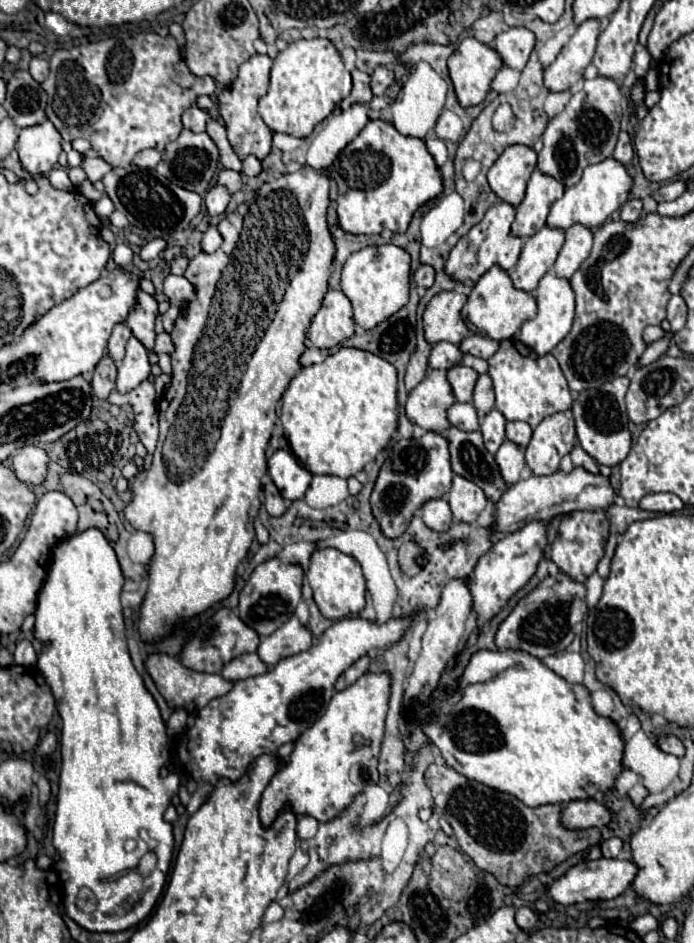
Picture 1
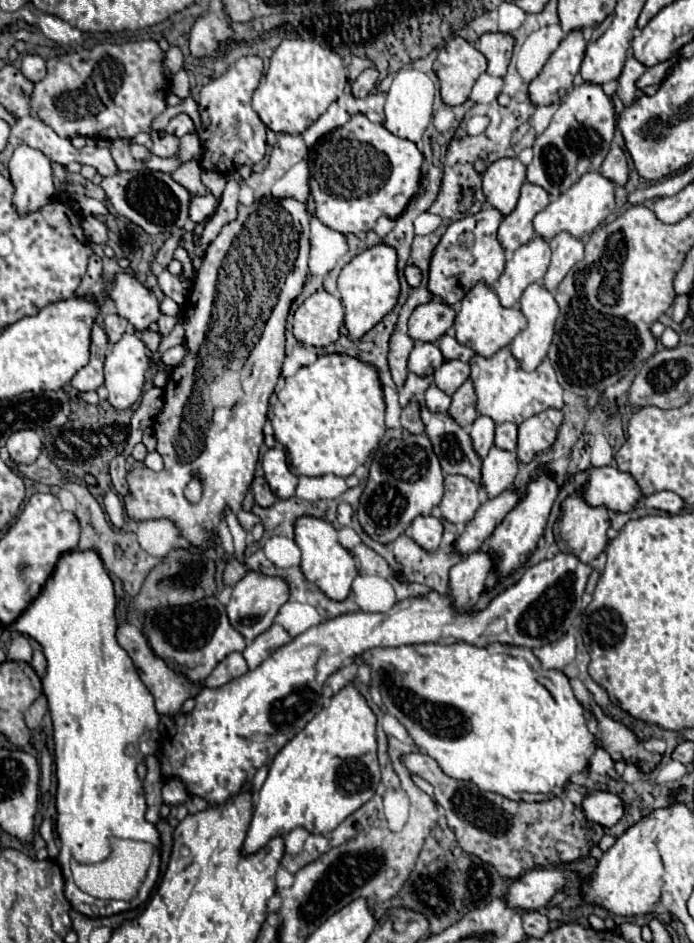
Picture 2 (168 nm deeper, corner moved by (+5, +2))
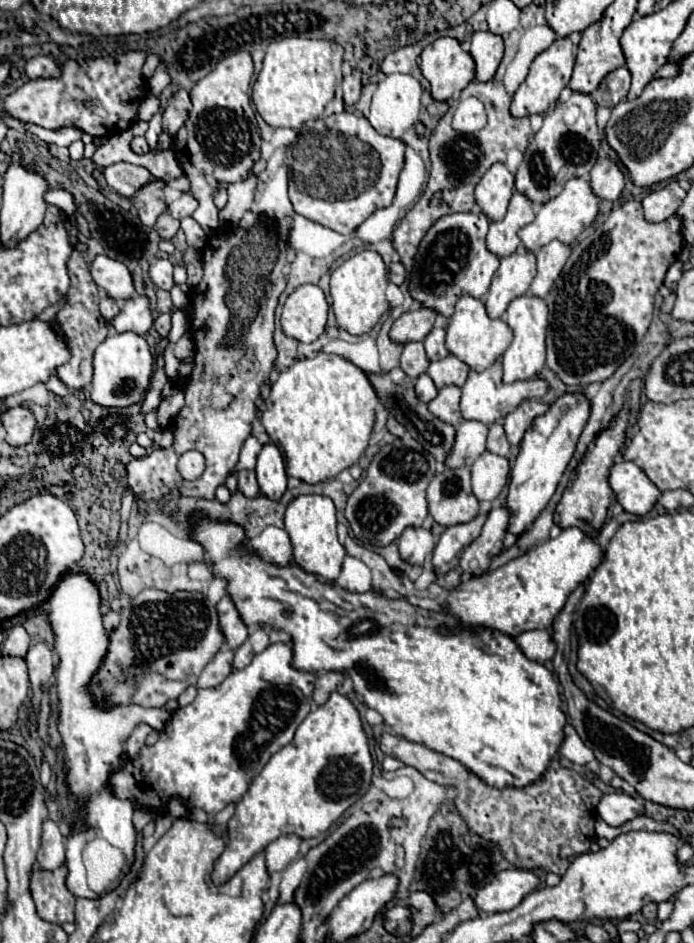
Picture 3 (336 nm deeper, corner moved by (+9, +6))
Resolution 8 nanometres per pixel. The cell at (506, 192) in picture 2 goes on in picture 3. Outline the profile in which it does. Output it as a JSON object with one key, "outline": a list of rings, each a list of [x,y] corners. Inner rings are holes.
{"outline":[[[494,163],[476,185],[476,203],[492,221],[506,215],[508,201],[514,193],[514,175],[504,163]]]}

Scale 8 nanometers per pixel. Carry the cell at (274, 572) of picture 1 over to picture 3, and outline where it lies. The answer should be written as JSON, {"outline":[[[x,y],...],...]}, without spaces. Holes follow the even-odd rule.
{"outline":[[[224,595],[220,599],[220,603],[216,605],[218,609],[218,617],[220,617],[220,625],[222,625],[222,633],[226,637],[226,645],[230,649],[238,649],[246,637],[248,637],[248,627],[244,625],[234,601],[230,595]]]}

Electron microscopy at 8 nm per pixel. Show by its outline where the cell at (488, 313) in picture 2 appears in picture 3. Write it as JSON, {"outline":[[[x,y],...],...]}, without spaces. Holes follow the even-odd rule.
{"outline":[[[462,295],[458,299],[456,311],[446,329],[446,347],[452,355],[456,355],[464,363],[468,363],[470,369],[490,367],[498,357],[502,357],[502,353],[508,349],[512,339],[514,339],[514,333],[506,321],[488,317],[484,301],[472,297],[472,295]]]}

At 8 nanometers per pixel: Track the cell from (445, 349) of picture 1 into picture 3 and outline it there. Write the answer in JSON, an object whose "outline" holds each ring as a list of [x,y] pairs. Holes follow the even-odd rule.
{"outline":[[[420,341],[416,343],[406,343],[404,345],[404,351],[402,351],[402,357],[400,357],[400,367],[402,371],[414,381],[418,375],[426,373],[430,361],[426,357],[426,351],[424,351],[424,345]]]}

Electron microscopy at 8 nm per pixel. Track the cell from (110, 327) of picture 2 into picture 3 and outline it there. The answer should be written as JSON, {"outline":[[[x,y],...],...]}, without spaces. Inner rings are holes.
{"outline":[[[102,297],[102,301],[100,301],[100,313],[102,313],[102,317],[106,319],[106,321],[112,321],[118,313],[120,313],[120,307],[118,307],[118,303],[116,301],[110,301],[110,297]]]}

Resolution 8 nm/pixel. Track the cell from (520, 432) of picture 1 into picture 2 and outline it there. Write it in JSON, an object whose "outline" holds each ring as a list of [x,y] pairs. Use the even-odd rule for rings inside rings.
{"outline":[[[500,423],[496,425],[496,439],[494,445],[506,451],[516,451],[516,425],[514,423]]]}

